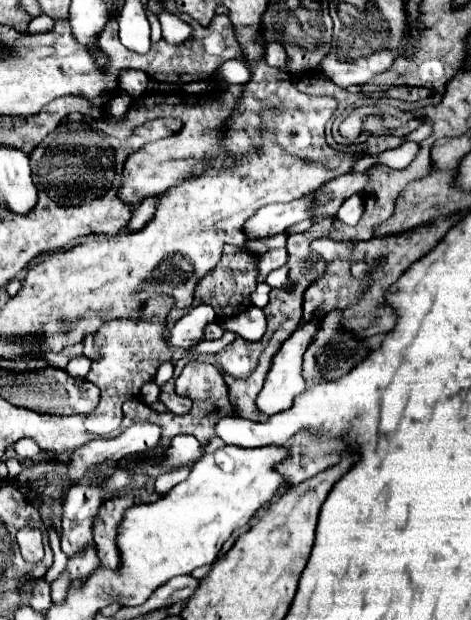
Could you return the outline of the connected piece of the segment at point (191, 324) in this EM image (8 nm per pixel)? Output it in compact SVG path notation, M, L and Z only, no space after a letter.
M198 305L194 307L172 329L172 335L170 335L172 345L182 347L186 351L194 349L200 341L204 341L204 329L212 321L216 321L216 313L214 313L211 305Z

